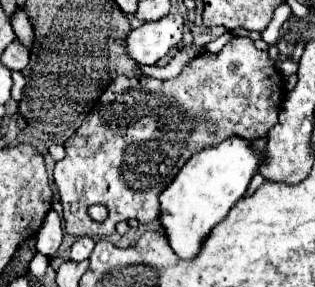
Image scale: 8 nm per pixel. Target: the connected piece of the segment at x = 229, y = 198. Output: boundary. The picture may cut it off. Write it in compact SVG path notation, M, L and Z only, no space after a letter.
M228 136L220 144L202 148L182 166L172 184L160 194L160 222L170 238L172 250L188 260L198 250L208 230L226 218L228 210L244 196L254 174L260 172L266 154L252 148L252 142L242 136Z

